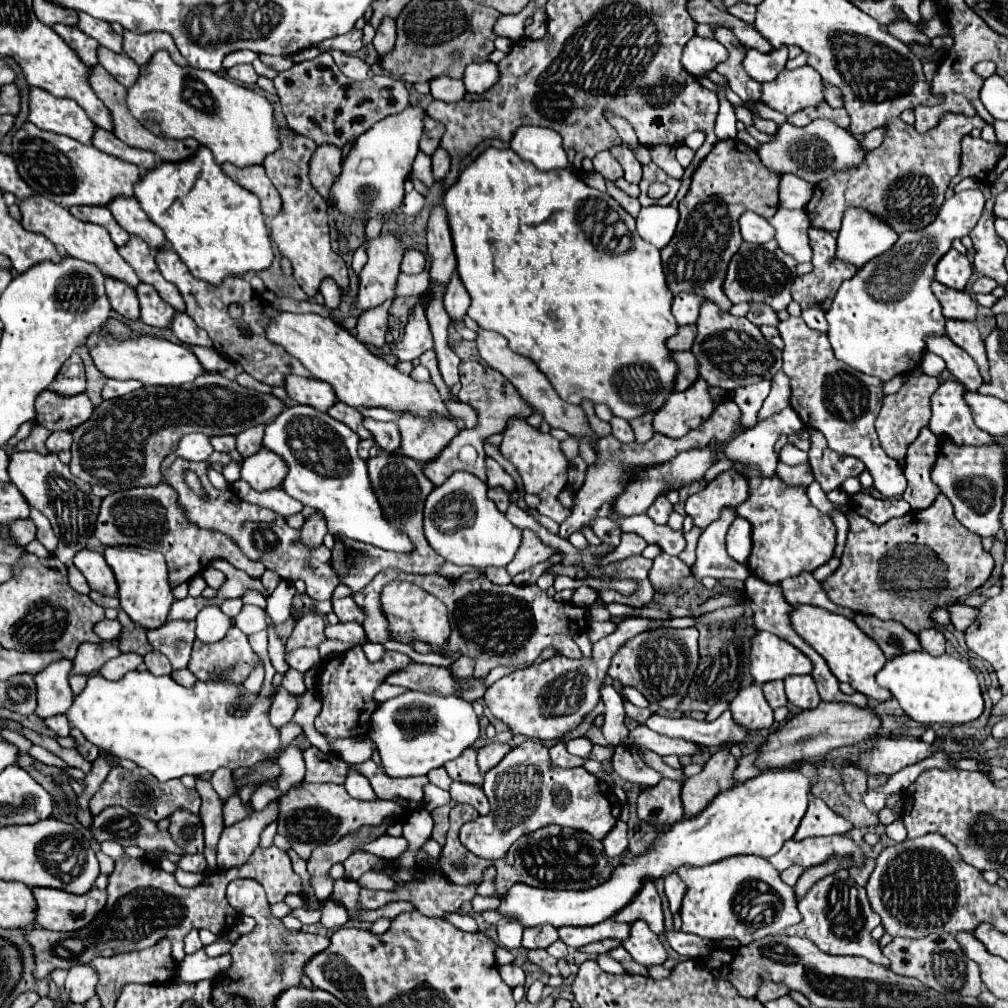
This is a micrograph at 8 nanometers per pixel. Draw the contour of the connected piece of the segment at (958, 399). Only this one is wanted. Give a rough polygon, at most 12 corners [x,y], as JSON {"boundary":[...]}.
{"boundary":[[960,381],[932,397],[930,431],[954,445],[992,445],[964,401]]}

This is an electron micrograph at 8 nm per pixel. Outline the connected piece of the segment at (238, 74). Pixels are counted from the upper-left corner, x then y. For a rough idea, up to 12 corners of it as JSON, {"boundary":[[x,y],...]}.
{"boundary":[[236,65],[228,75],[244,85],[256,85],[252,65]]}

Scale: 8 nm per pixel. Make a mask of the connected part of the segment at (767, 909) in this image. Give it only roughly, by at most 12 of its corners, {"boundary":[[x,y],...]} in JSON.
{"boundary":[[760,857],[680,869],[684,933],[750,945],[802,921]]}

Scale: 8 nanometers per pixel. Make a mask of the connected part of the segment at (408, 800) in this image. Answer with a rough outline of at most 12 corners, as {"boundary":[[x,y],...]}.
{"boundary":[[372,759],[356,767],[378,799],[420,807],[428,777],[390,779]]}

